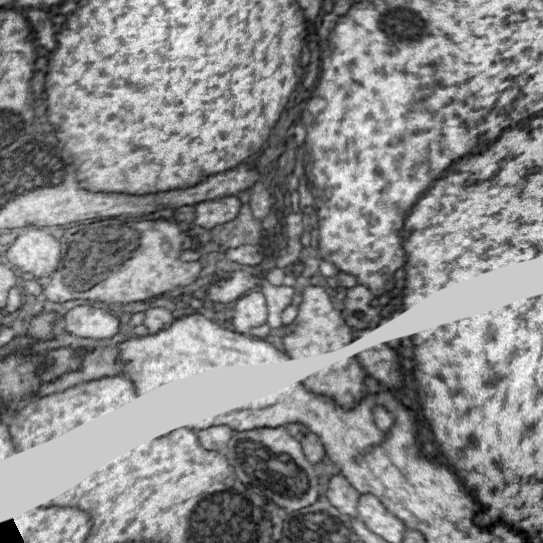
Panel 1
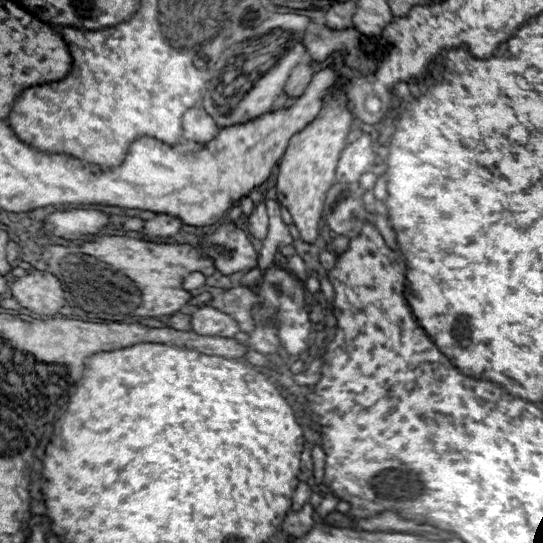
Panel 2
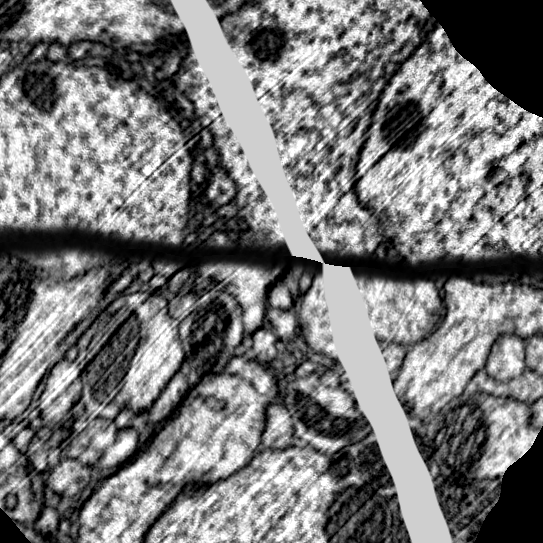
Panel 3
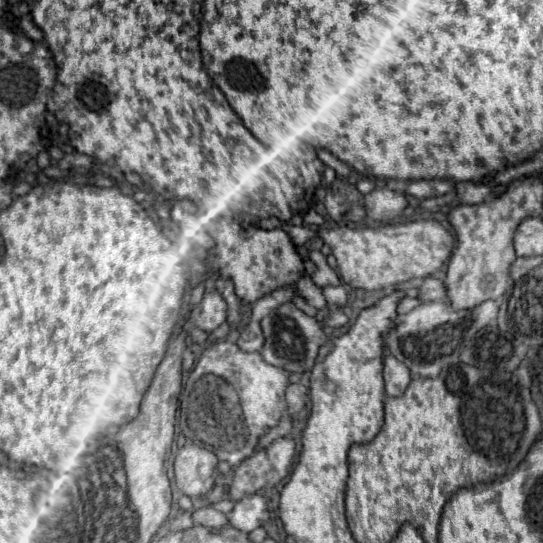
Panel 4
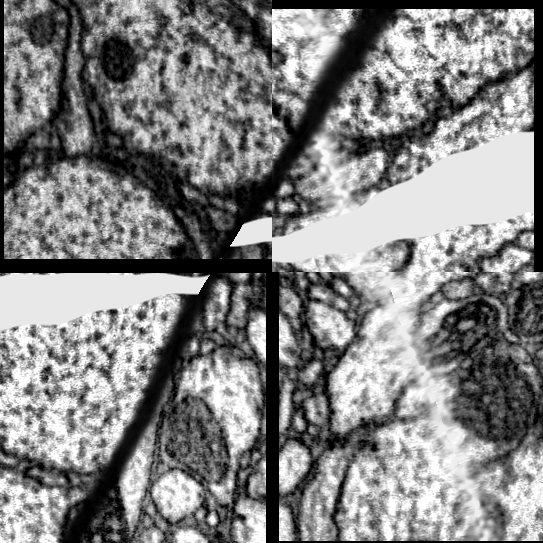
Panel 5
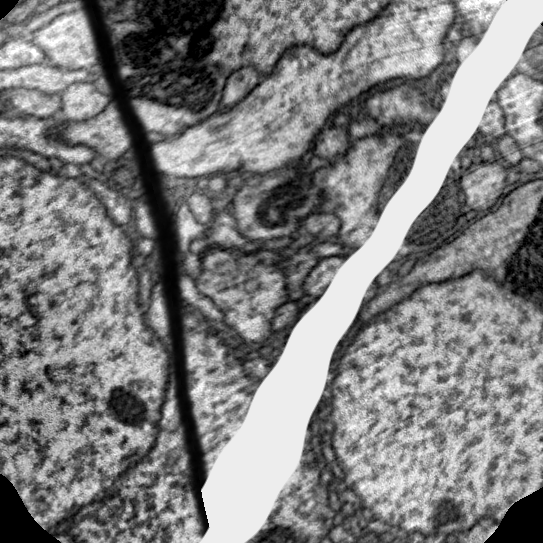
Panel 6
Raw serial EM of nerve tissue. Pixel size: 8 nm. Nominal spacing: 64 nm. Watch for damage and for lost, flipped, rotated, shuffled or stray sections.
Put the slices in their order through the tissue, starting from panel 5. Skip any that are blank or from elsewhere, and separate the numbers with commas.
5, 1, 2, 6, 4, 3

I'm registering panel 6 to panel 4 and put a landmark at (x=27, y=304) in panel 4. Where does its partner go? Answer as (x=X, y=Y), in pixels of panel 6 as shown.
(x=456, y=445)

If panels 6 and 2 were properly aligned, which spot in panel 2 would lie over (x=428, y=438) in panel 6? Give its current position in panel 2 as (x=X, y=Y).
(x=215, y=465)

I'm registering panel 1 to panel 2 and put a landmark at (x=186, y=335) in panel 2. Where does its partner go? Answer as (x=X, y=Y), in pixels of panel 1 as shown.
(x=188, y=197)

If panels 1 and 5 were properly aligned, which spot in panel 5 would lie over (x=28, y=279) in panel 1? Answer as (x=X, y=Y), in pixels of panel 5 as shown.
(x=201, y=516)

